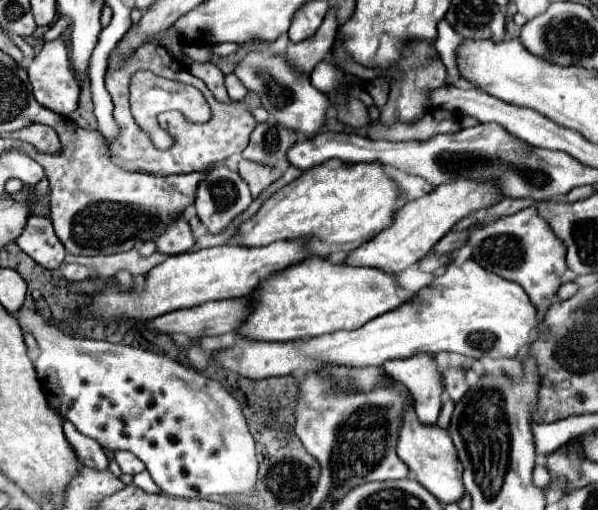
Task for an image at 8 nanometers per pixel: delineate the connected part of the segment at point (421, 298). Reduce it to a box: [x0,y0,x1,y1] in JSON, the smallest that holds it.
[215,259,541,379]

